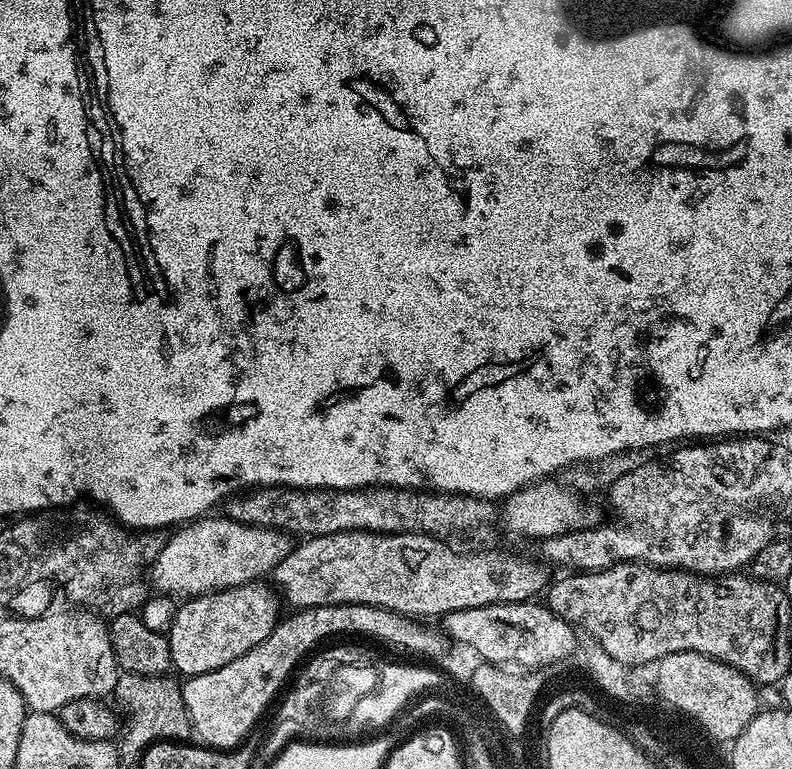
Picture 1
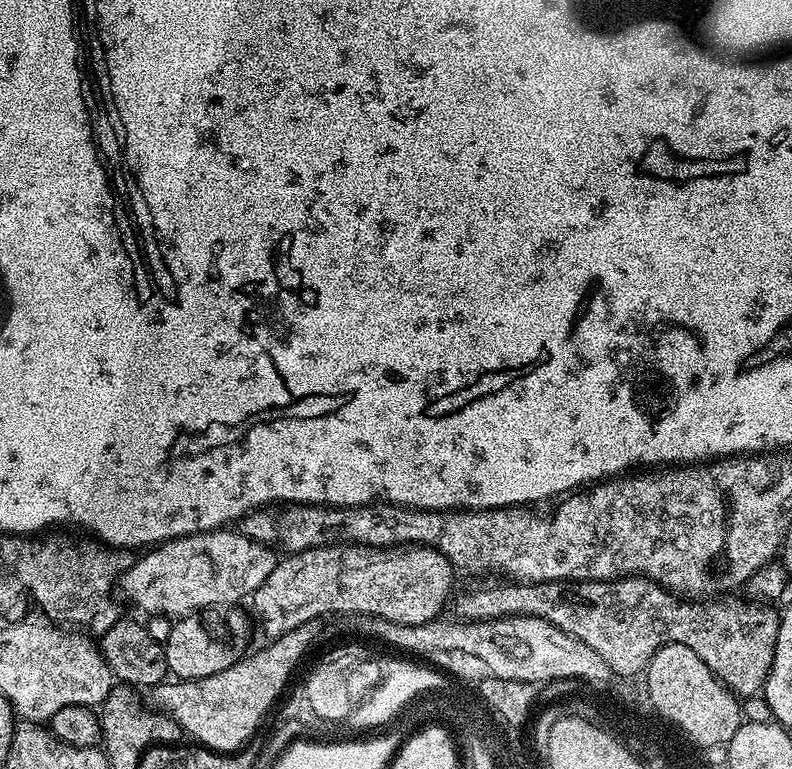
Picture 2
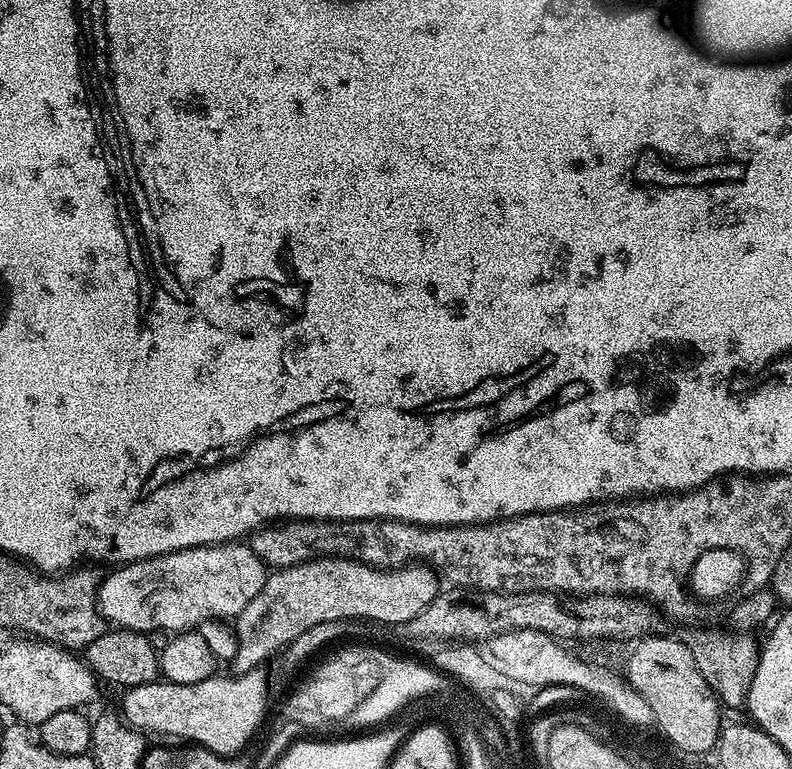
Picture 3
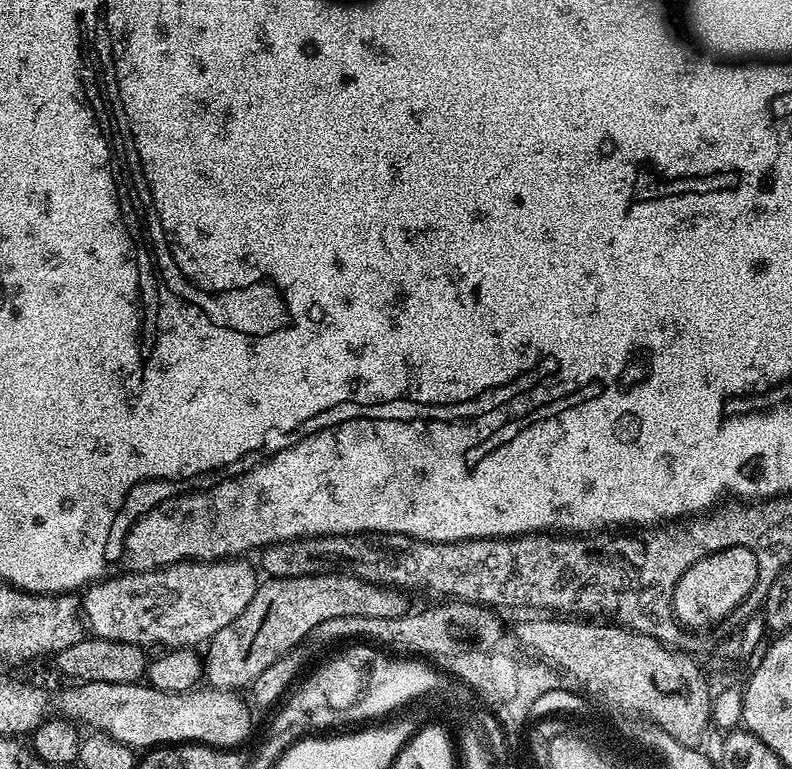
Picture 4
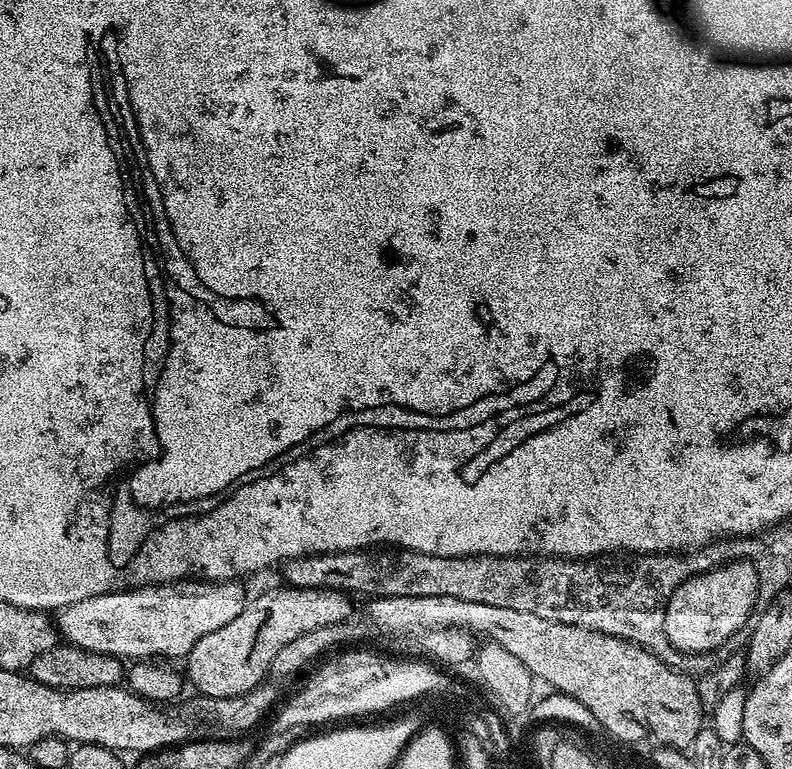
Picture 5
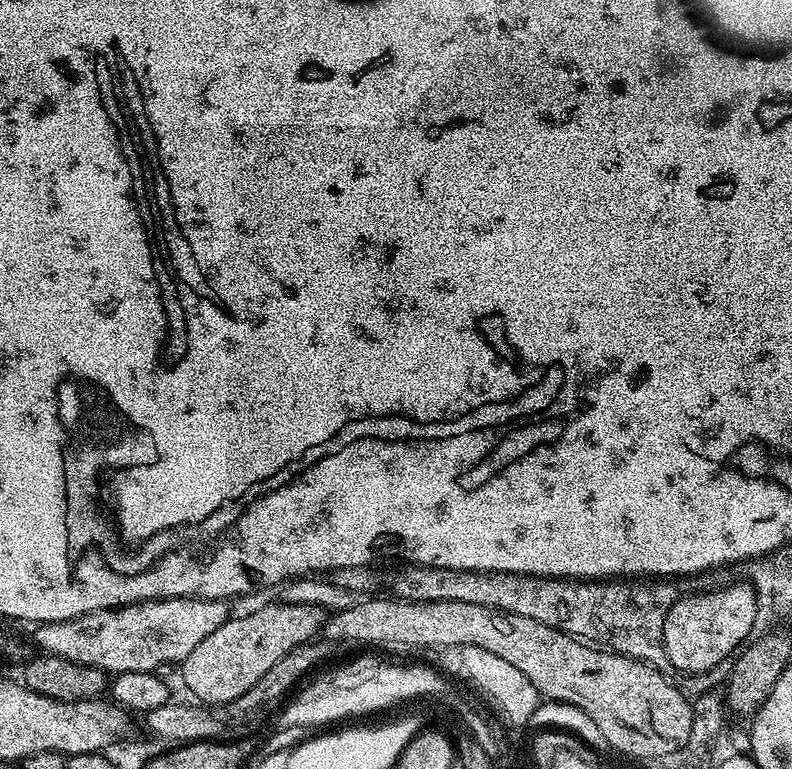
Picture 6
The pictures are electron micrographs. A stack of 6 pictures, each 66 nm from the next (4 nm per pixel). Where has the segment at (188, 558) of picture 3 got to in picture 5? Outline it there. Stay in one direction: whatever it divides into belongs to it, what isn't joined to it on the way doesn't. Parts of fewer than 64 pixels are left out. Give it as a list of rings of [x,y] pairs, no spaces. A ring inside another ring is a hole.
[[[189,578],[186,580],[173,580],[170,584],[151,584],[145,588],[128,588],[125,592],[107,592],[106,594],[98,594],[94,598],[86,598],[82,602],[74,602],[70,606],[59,609],[58,616],[58,632],[67,643],[74,645],[75,648],[81,648],[87,652],[97,652],[98,654],[106,654],[107,656],[118,656],[125,662],[144,662],[149,658],[160,658],[156,656],[180,656],[187,657],[188,651],[198,643],[202,638],[206,638],[206,634],[214,634],[214,630],[218,630],[222,626],[226,626],[226,622],[234,622],[234,618],[238,618],[238,614],[242,614],[246,603],[246,595],[244,596],[243,583],[236,580],[197,580]]]

